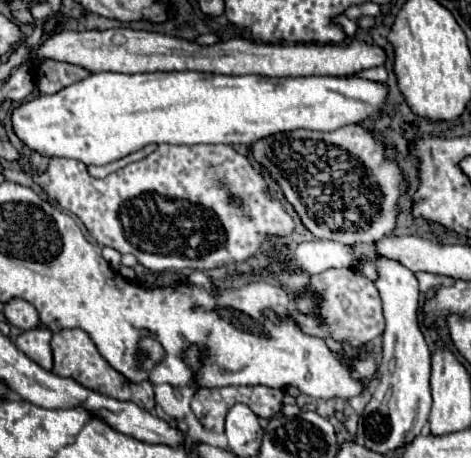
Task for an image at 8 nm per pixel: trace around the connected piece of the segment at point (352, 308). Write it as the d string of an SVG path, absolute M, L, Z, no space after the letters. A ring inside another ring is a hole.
M327 269L321 275L311 277L311 289L321 295L321 303L315 315L289 313L289 321L297 323L299 329L307 335L333 339L345 349L359 349L385 329L385 319L381 311L381 297L371 279L367 279L359 269Z

